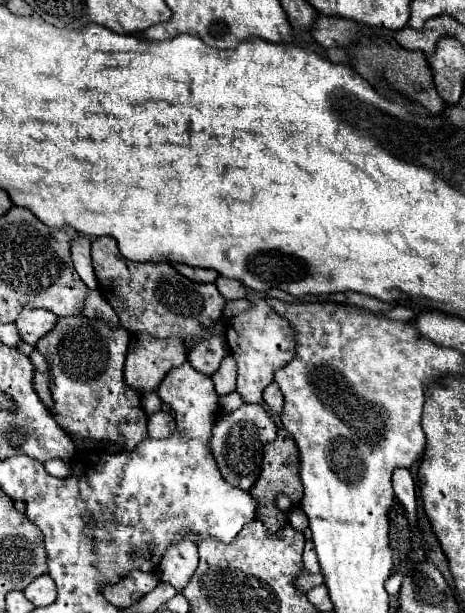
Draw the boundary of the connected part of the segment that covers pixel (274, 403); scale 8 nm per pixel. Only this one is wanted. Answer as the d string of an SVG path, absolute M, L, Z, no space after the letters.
M270 383L270 385L264 389L264 401L266 401L266 405L268 405L274 413L280 415L280 411L282 411L282 393L280 393L280 389L278 389L276 383Z

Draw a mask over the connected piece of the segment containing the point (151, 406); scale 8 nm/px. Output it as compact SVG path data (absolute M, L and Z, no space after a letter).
M146 393L146 395L142 397L142 405L144 405L144 411L146 411L148 415L152 415L152 413L160 411L160 405L162 405L162 401L160 401L158 393Z

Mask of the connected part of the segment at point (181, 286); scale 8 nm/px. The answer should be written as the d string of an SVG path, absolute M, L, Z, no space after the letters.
M112 237L92 241L92 265L102 297L116 311L120 325L130 333L150 333L154 337L182 337L194 341L204 337L220 319L224 297L212 283L194 283L176 273L170 263L134 263L120 255Z

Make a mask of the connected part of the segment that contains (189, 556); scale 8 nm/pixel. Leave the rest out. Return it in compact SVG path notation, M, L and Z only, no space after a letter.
M190 539L178 541L178 545L170 545L168 553L164 553L158 565L158 577L162 581L172 583L178 591L188 583L192 573L198 567L198 549Z

